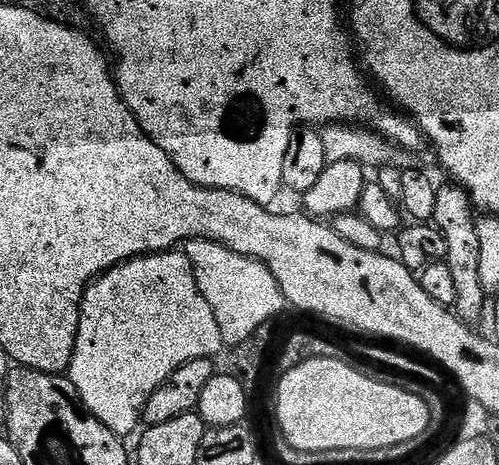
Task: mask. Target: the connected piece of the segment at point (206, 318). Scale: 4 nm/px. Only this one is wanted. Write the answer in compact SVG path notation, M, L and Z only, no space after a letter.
M182 251L148 253L145 257L116 265L88 286L80 304L78 339L66 376L74 383L85 410L124 439L127 433L135 434L141 428L142 414L150 395L154 395L178 367L190 363L190 359L215 358L216 352L224 348L218 319L214 319L210 303L206 303L198 291L188 256Z

